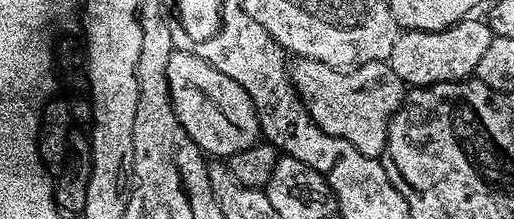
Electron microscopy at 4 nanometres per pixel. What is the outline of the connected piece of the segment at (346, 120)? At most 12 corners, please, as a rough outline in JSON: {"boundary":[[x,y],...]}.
{"boundary":[[389,62],[288,70],[324,133],[385,152],[404,84]]}

